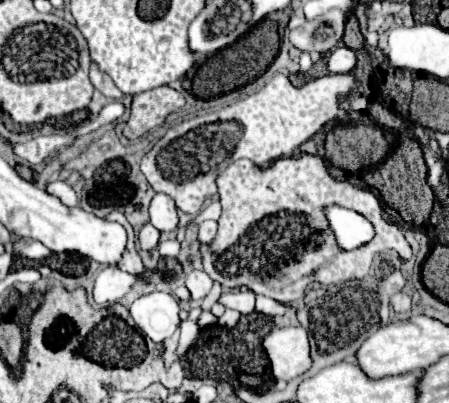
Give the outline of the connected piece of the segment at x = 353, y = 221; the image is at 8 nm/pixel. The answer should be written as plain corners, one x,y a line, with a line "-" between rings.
332,204
324,208
324,216
340,250
356,250
376,234
372,222
356,210

